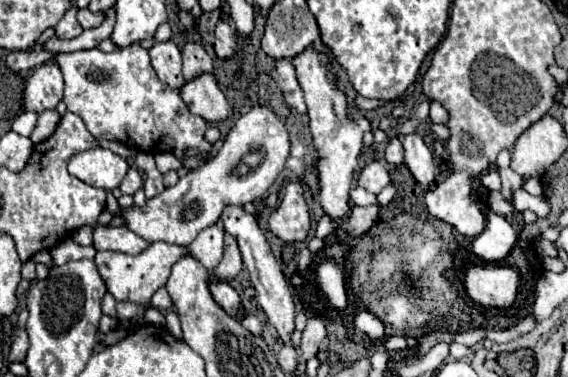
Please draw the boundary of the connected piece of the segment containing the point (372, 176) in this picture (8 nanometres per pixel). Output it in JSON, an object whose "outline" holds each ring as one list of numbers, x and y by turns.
{"outline":[[378,160,366,164,358,176,358,186,366,188,372,194,378,194,388,184,390,184,390,174]]}

